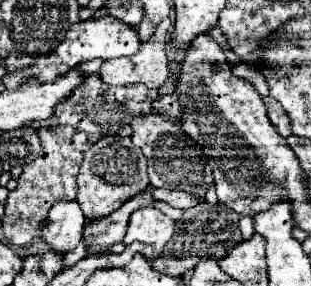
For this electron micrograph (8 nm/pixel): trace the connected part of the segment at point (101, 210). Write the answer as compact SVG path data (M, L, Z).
M114 134L100 138L92 148L86 150L78 174L78 202L82 206L84 216L88 220L104 218L114 210L118 210L126 200L140 194L150 184L146 168L148 168L148 160L142 154L142 150L124 148L122 136Z

